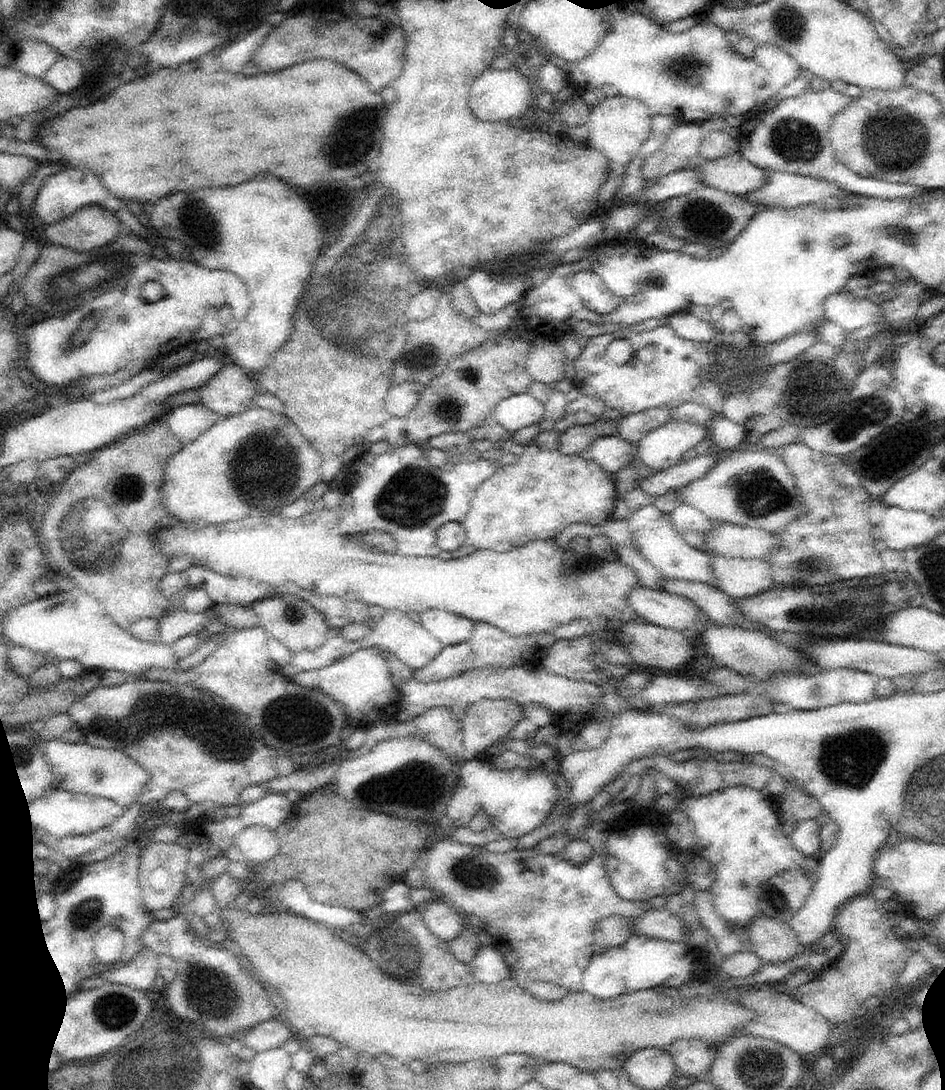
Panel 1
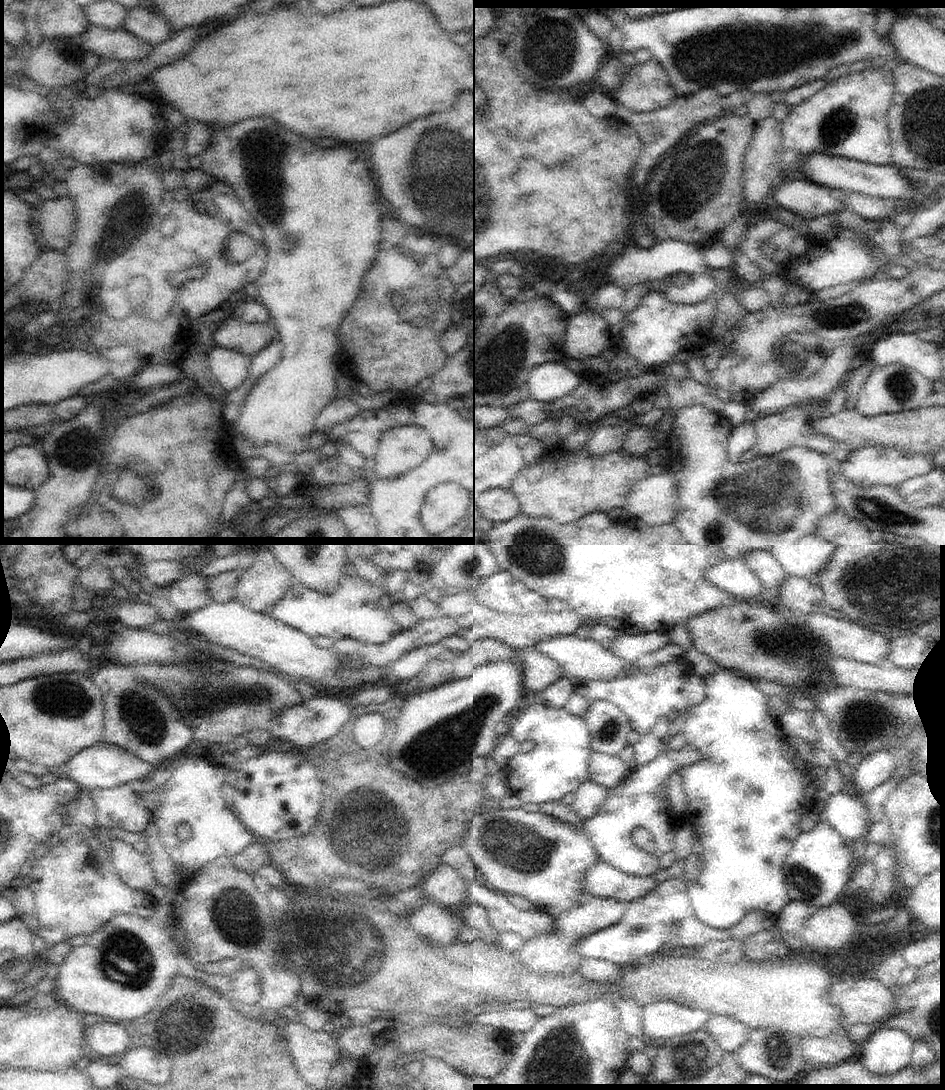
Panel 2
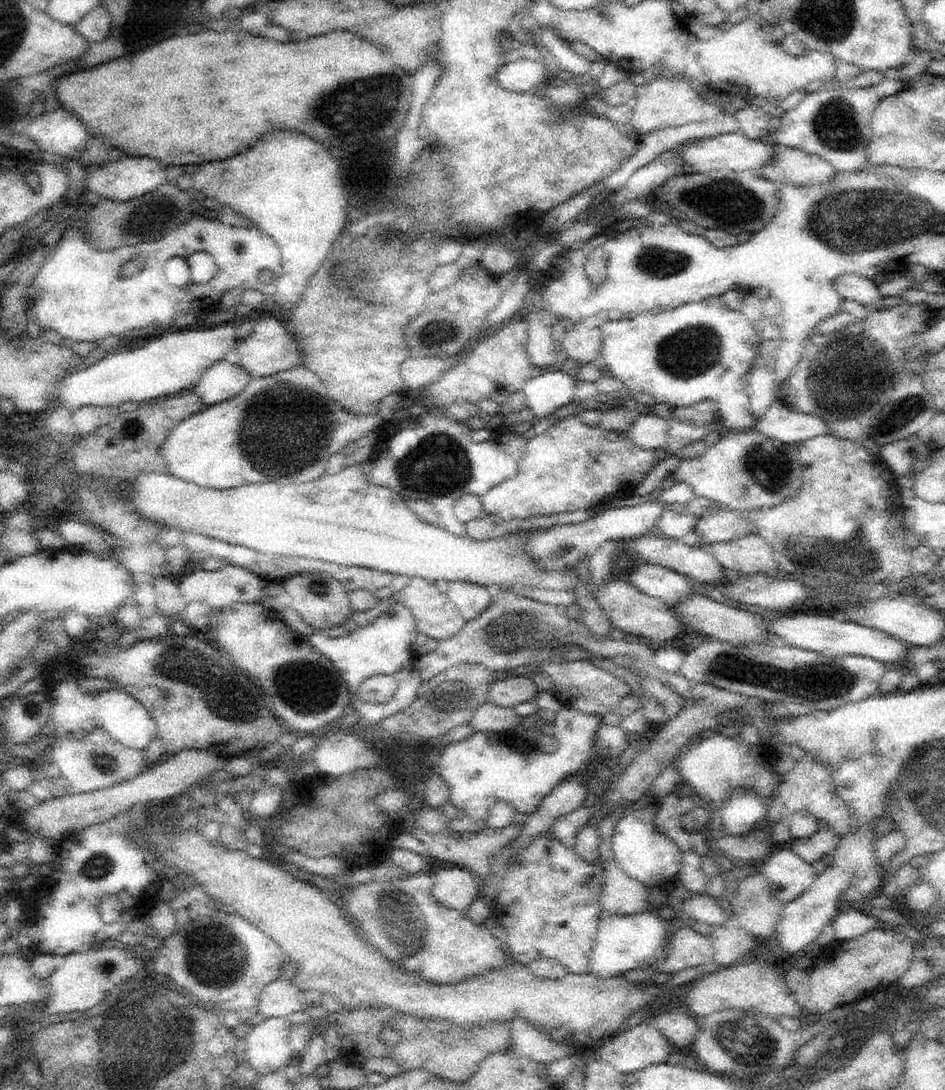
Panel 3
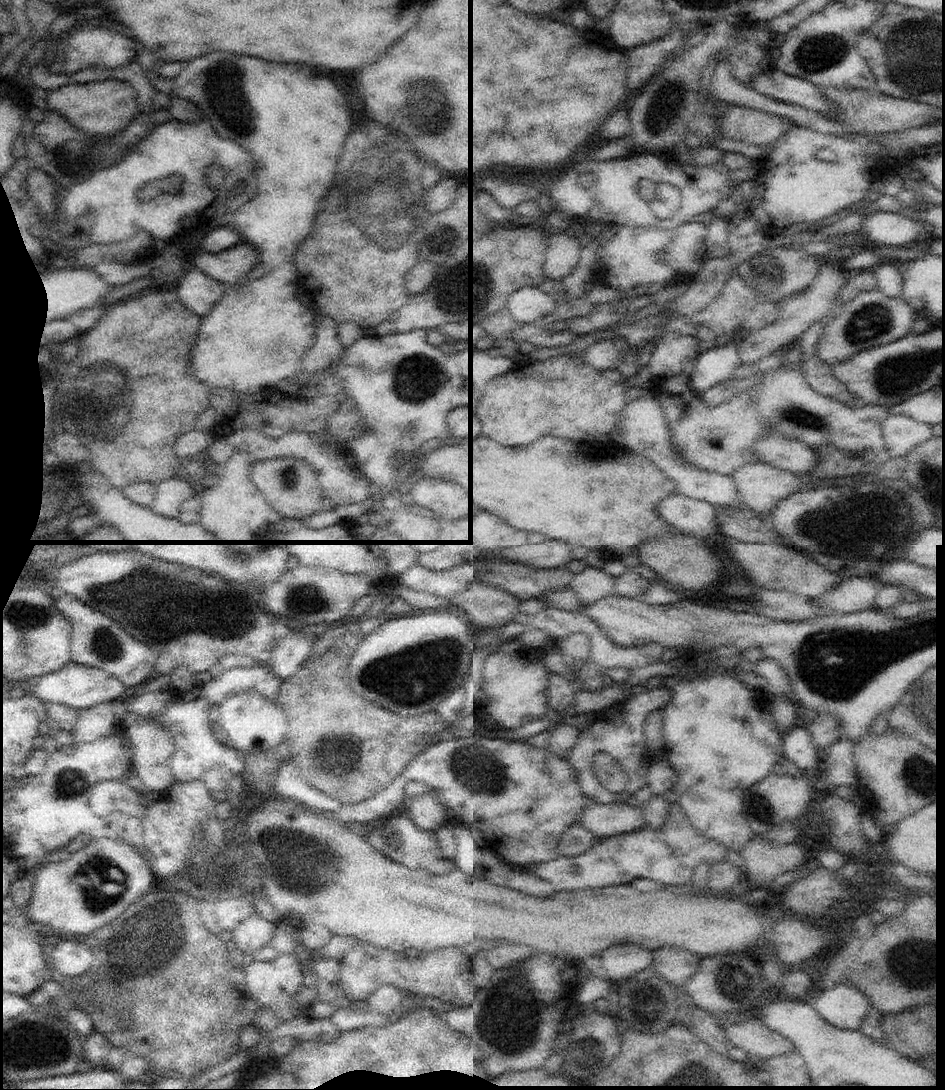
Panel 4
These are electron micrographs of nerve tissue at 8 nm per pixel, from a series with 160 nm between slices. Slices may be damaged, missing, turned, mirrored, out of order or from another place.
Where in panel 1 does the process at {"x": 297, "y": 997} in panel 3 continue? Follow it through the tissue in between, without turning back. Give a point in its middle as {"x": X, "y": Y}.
{"x": 270, "y": 1035}

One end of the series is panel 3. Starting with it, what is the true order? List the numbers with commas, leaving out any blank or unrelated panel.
3, 1, 4, 2

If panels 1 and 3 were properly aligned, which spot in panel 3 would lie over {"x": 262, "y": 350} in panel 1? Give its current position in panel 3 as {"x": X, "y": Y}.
{"x": 293, "y": 312}

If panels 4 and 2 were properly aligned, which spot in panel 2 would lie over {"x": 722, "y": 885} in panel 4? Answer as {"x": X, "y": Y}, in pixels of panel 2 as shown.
{"x": 758, "y": 948}

